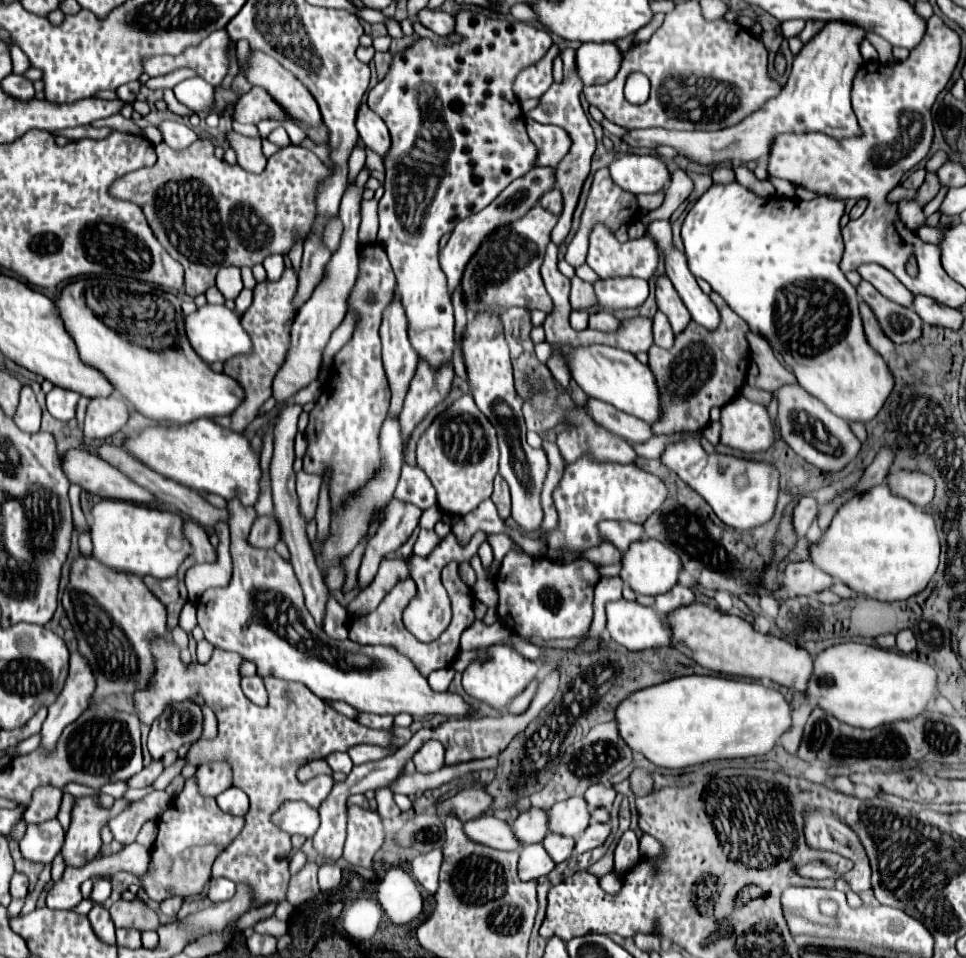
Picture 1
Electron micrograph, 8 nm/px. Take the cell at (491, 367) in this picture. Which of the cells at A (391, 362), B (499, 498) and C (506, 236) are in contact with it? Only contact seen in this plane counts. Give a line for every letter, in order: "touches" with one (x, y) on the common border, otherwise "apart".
A: apart
B: touches (509, 491)
C: touches (484, 313)

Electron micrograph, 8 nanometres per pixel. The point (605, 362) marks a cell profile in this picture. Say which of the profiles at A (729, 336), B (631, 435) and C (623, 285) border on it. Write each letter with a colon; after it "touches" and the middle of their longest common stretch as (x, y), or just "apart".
A: touches (659, 393)
B: touches (621, 410)
C: apart

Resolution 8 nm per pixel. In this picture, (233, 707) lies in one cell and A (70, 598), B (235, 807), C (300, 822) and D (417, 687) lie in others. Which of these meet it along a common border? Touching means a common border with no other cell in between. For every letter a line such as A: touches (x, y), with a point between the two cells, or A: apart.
A: touches (156, 664)
B: touches (246, 795)
C: touches (278, 807)
D: touches (299, 682)

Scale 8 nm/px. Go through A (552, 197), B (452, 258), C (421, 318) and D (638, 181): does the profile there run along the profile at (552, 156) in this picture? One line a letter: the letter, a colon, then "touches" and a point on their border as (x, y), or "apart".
A: apart
B: touches (543, 166)
C: touches (530, 141)
D: apart

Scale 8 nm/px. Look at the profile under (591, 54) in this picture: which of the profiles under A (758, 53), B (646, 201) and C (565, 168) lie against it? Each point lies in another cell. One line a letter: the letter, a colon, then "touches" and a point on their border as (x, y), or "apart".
A: touches (608, 80)
B: apart
C: touches (575, 69)

